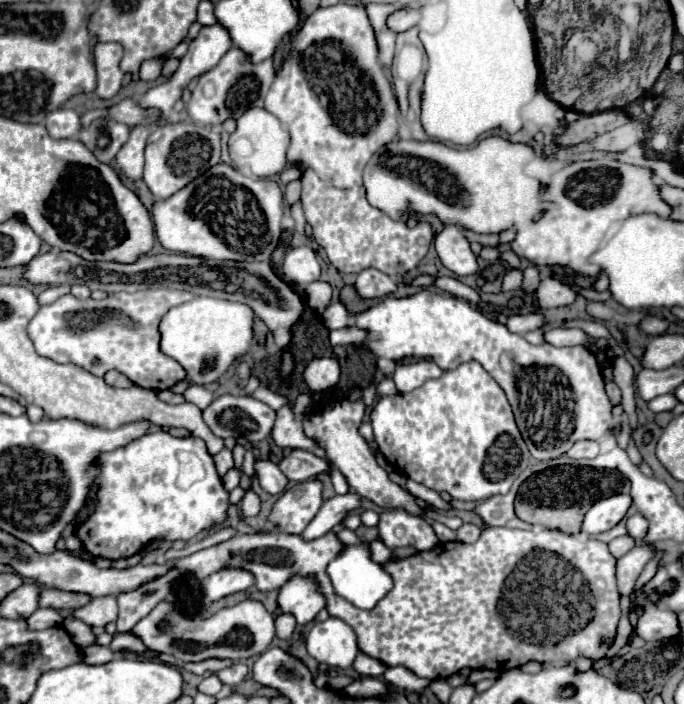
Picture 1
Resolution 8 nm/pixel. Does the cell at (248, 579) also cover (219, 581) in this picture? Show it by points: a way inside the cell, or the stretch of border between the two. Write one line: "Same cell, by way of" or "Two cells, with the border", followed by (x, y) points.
Same cell, by way of (233, 586)

